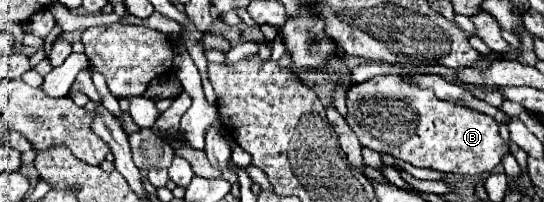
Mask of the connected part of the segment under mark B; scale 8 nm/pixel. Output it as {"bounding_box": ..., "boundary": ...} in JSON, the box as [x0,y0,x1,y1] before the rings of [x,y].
{"bounding_box":[346,76,508,176],"boundary":[[[376,76],[368,82],[354,84],[346,94],[346,106],[348,106],[346,122],[356,132],[362,146],[372,148],[376,152],[392,154],[404,162],[410,162],[412,166],[474,176],[480,172],[490,172],[496,164],[500,164],[502,154],[508,152],[508,144],[498,134],[496,120],[482,112],[458,106],[454,102],[438,100],[434,92],[420,90],[408,78],[402,76]]]}

